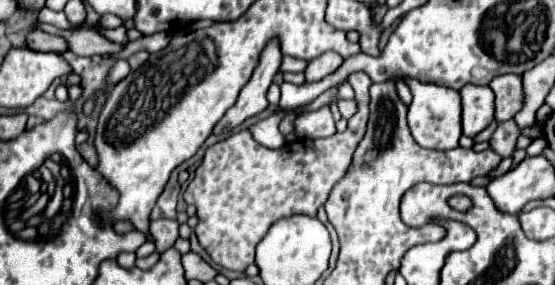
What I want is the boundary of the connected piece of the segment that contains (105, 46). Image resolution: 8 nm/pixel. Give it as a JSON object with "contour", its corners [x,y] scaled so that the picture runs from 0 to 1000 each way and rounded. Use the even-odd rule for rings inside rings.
{"contour":[[[65,70],[65,98],[86,112],[86,119],[101,119],[108,133],[115,133],[123,147],[123,175],[141,189],[141,196],[169,196],[169,189],[209,189],[216,182],[223,161],[205,154],[191,133],[184,133],[177,112],[169,105],[155,105],[155,98],[137,98],[137,105],[108,105],[94,84],[79,84]]]}

